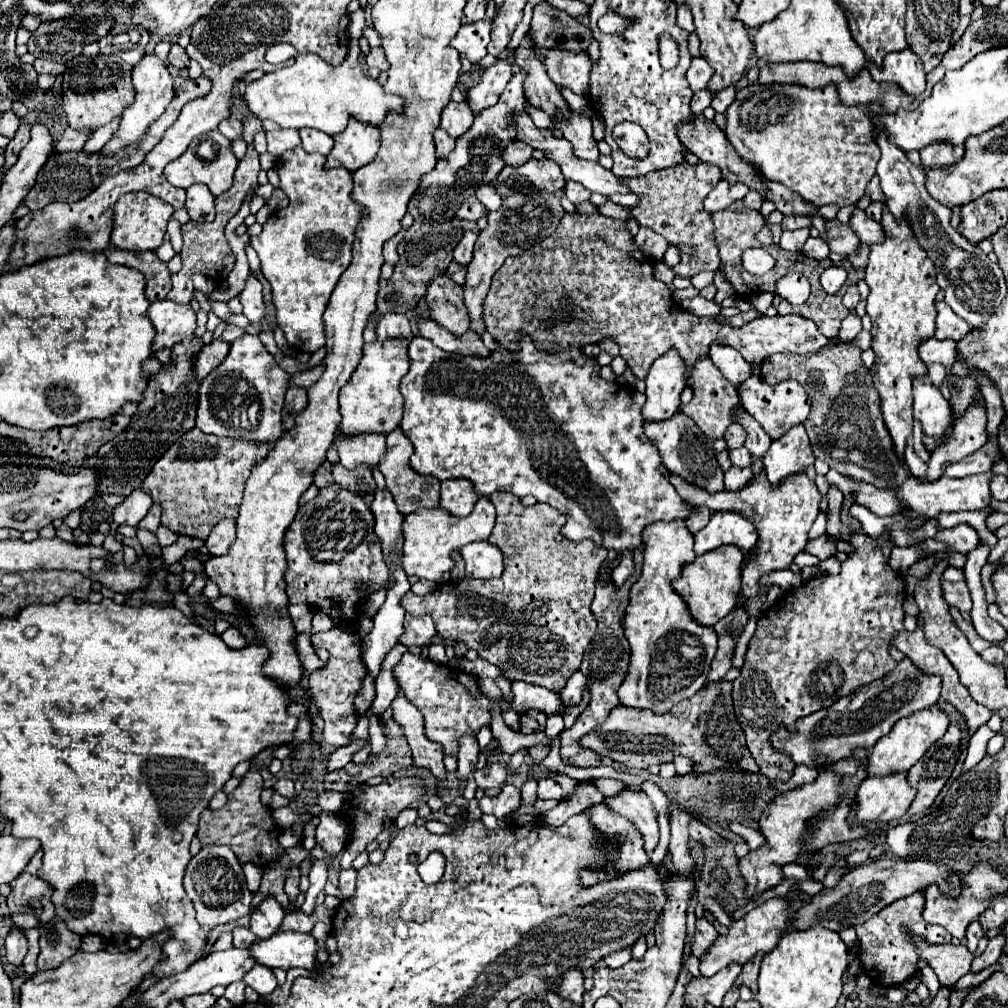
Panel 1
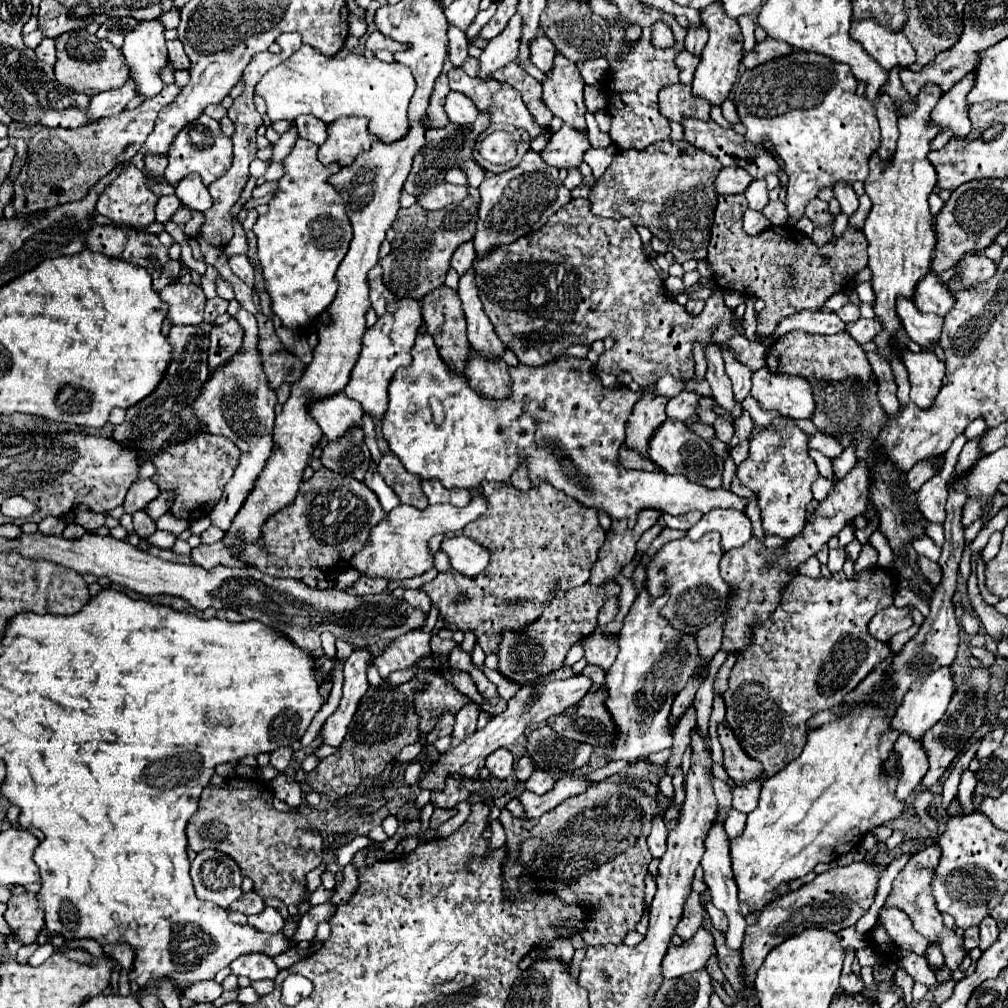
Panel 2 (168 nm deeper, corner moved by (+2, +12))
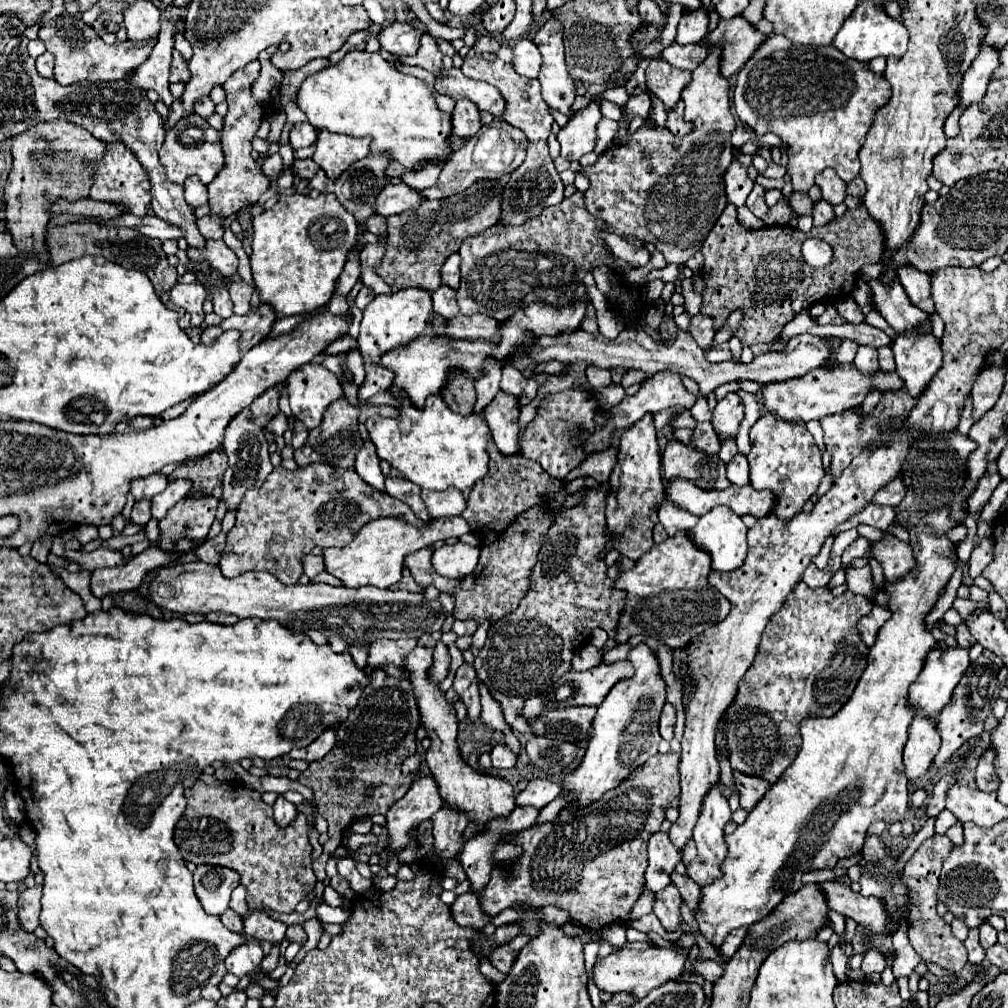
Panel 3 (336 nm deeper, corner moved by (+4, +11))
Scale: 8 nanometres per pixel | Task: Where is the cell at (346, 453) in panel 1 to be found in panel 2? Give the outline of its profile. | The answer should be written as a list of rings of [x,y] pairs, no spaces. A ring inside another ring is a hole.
[[[343,391],[335,393],[333,397],[315,399],[311,405],[307,405],[307,409],[329,441],[339,439],[353,427],[361,427],[363,407],[349,399]]]

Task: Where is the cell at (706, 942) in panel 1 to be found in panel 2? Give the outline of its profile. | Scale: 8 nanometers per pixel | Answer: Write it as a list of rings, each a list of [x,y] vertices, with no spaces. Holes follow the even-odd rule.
[[[691,891],[687,901],[685,901],[685,909],[683,909],[683,917],[681,921],[677,923],[677,929],[675,933],[681,937],[681,939],[689,939],[693,937],[693,933],[701,927],[701,921],[703,921],[703,909],[699,905],[699,893]]]

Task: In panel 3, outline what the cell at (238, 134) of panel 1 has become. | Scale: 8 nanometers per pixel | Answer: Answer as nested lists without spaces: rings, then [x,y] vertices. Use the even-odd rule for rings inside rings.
[[[201,98],[199,102],[195,102],[195,112],[201,116],[201,118],[209,118],[213,112],[215,112],[215,104],[211,98]]]

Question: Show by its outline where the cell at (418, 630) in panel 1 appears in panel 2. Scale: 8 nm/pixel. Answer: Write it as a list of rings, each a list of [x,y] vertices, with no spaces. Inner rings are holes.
[[[397,587],[393,593],[395,593],[397,597],[401,597],[403,601],[407,601],[407,603],[411,603],[411,605],[423,609],[423,611],[429,611],[429,607],[431,607],[429,595],[427,595],[425,591],[421,591],[421,589],[405,589],[405,587]]]

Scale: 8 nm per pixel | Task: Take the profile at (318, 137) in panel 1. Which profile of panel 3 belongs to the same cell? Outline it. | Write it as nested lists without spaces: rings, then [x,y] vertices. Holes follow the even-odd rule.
[[[301,122],[291,128],[291,146],[295,150],[315,144],[315,140],[317,140],[317,130],[309,122]]]

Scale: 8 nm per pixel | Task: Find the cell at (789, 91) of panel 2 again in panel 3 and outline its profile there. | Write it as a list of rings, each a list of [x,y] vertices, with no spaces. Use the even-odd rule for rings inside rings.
[[[771,34],[751,60],[739,70],[733,104],[741,122],[749,124],[757,136],[775,132],[789,146],[787,174],[791,176],[795,192],[809,192],[815,184],[815,176],[825,168],[833,168],[845,182],[851,182],[859,176],[859,150],[865,142],[865,136],[871,128],[877,106],[883,106],[891,90],[887,80],[881,74],[873,74],[865,62],[855,62],[847,58],[835,46],[799,46]]]

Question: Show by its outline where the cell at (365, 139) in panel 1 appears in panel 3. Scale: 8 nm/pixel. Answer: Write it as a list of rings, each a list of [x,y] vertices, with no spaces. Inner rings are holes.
[[[319,130],[313,162],[317,162],[325,170],[325,174],[335,180],[343,170],[347,170],[347,166],[369,154],[369,142],[371,138],[355,138]]]

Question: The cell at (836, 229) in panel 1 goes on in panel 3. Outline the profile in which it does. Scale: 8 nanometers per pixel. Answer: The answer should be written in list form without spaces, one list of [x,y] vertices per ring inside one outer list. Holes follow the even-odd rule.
[[[793,192],[791,194],[791,206],[799,216],[811,216],[813,214],[813,200],[807,194]]]

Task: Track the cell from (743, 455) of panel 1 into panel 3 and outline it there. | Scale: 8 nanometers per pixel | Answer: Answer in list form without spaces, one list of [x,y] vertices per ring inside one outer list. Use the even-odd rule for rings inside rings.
[[[743,454],[733,456],[733,460],[727,464],[727,478],[729,478],[731,484],[737,484],[737,486],[747,486],[749,484],[747,456],[743,456]]]

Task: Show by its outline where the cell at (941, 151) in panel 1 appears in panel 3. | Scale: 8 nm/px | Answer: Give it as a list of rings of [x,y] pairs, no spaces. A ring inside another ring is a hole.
[[[981,50],[979,52],[979,56],[973,60],[973,64],[965,72],[965,76],[957,88],[959,106],[963,110],[983,98],[989,78],[997,66],[999,66],[999,50]]]

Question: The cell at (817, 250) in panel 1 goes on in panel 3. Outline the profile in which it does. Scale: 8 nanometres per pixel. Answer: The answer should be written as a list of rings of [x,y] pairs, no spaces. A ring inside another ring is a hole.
[[[821,200],[815,204],[815,214],[813,214],[813,226],[823,226],[829,224],[835,218],[833,206],[827,200]]]

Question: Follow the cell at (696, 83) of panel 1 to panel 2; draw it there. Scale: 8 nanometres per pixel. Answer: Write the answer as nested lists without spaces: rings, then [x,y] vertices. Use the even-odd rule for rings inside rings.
[[[701,23],[699,27],[689,27],[687,29],[687,37],[685,37],[685,49],[693,55],[701,55],[703,47],[707,43],[707,29]]]

